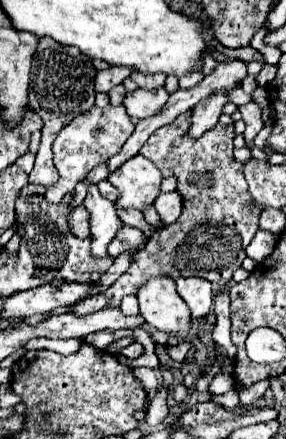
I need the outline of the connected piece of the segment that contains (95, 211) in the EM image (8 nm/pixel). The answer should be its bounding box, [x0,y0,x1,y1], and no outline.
[84,186,124,258]

